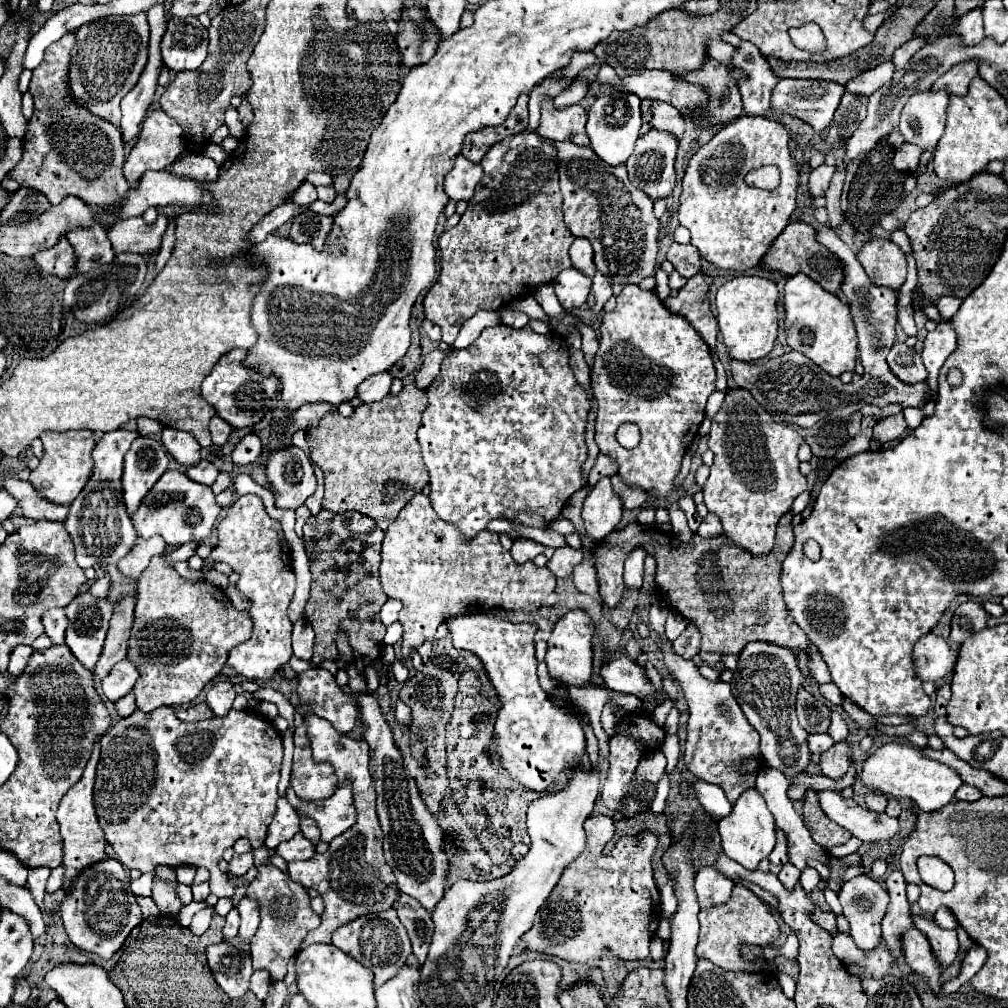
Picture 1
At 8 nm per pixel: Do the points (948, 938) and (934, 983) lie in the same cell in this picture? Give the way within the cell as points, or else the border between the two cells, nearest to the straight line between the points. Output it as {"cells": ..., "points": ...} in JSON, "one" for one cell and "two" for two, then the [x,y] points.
{"cells":"two","points":[[914,926],[927,936],[932,952],[934,952],[935,959],[937,960],[939,967],[941,968],[943,973]]}

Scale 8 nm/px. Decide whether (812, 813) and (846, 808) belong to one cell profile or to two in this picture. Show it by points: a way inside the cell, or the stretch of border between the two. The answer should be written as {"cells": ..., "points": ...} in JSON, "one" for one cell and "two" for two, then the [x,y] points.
{"cells":"two","points":[[819,791],[819,803],[824,814],[827,814],[829,819],[838,823],[841,827],[848,829],[852,836]]}

